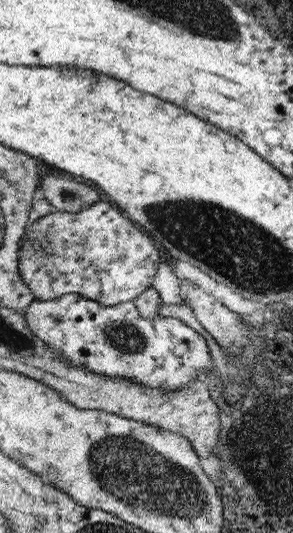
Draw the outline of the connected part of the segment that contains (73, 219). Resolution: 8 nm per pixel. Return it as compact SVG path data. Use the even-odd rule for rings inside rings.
M102 200L77 213L53 210L38 218L27 230L23 255L19 256L23 279L41 301L51 301L69 294L83 294L104 305L117 305L137 298L145 288L152 285L159 262L159 251L155 249L153 241L143 235L133 221Z

